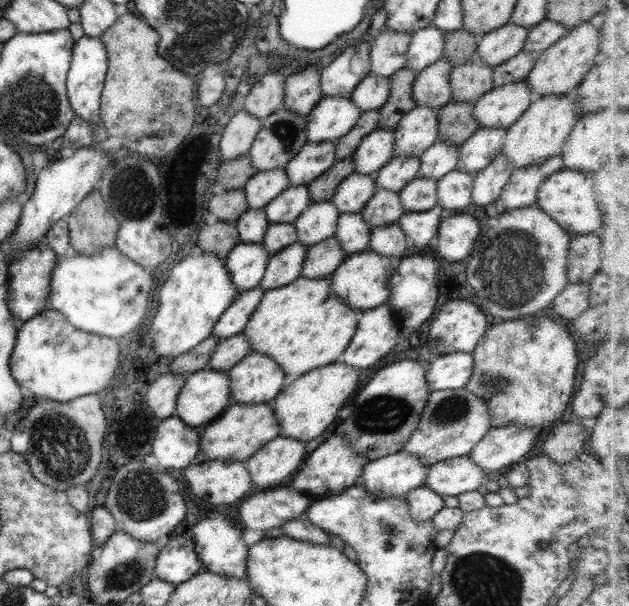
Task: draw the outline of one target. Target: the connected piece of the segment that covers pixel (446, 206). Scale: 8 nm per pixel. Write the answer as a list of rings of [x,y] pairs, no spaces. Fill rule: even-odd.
[[[455,168],[436,180],[436,204],[441,206],[446,214],[470,210],[470,192],[475,175],[476,173]]]

